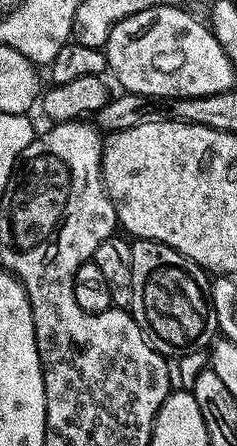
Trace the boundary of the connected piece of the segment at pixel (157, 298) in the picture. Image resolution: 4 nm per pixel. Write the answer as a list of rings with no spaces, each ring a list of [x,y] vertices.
[[[137,239],[131,254],[131,318],[151,340],[154,352],[180,357],[208,348],[218,334],[210,293],[189,295],[189,291],[210,291],[210,280],[202,267],[195,262],[187,265],[187,256],[158,239]]]

